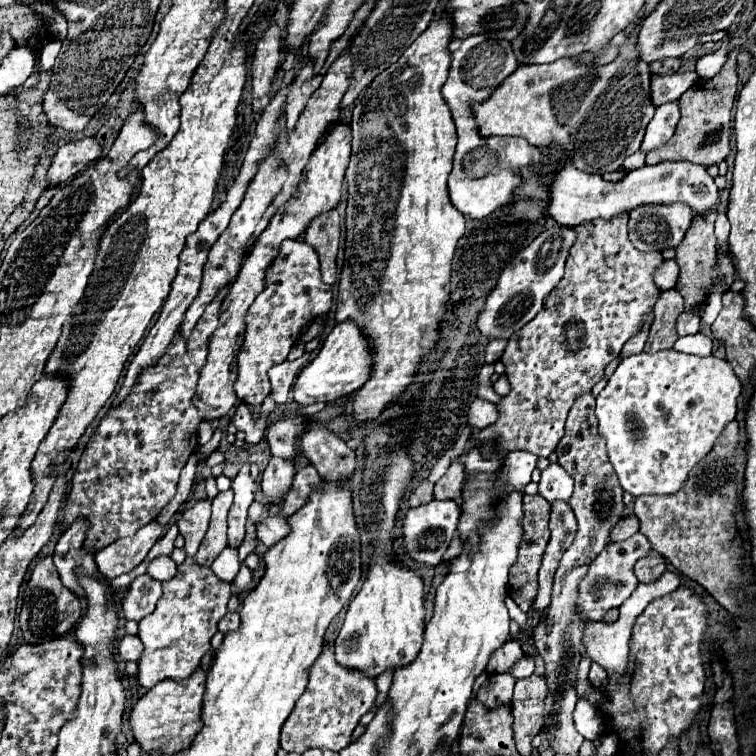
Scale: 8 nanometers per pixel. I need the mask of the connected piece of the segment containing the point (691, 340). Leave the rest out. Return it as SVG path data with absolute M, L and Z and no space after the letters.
M698 332L698 334L692 334L692 336L678 338L672 348L678 350L678 352L686 352L686 354L708 356L708 354L712 354L712 340L706 334Z

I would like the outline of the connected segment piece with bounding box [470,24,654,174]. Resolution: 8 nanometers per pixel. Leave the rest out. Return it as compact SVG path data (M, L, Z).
M638 24L638 28L634 30L634 34L630 34L630 36L626 36L626 34L622 32L622 34L616 34L616 36L612 38L612 44L620 46L622 50L620 50L620 56L618 56L614 62L606 64L606 66L588 66L590 54L582 54L580 58L570 58L570 60L556 60L556 62L552 62L552 64L518 66L518 72L512 72L512 76L508 76L486 100L474 102L474 104L470 106L472 112L474 112L474 116L476 116L476 124L478 124L480 134L482 134L482 136L494 136L494 134L496 134L496 136L522 136L522 138L526 138L532 146L538 146L538 148L554 142L554 144L564 146L566 150L572 152L572 164L574 164L578 170L586 170L586 172L590 172L590 174L604 174L604 172L620 170L624 158L630 156L630 154L634 154L636 150L640 150L640 144L642 144L646 126L648 126L648 122L650 122L652 116L654 116L654 104L652 104L652 100L650 100L650 70L648 70L648 64L642 62L642 60L638 58L638 52L636 52L636 34L638 34L638 30L640 30L640 24Z

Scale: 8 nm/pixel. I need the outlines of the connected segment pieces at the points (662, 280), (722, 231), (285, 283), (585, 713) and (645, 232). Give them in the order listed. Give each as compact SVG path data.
M664 260L664 264L660 264L656 276L656 286L664 292L664 290L670 290L676 286L678 282L678 264L674 260Z
M718 212L718 216L716 216L716 238L718 238L718 242L726 242L728 232L730 232L728 216L726 216L726 212Z
M284 240L280 254L272 262L266 278L266 290L258 294L246 316L244 344L238 354L236 396L244 404L260 406L270 394L268 370L286 360L292 344L300 340L302 330L316 318L324 316L332 306L332 288L322 282L318 254L302 240Z
M580 698L574 708L574 726L586 740L594 740L598 734L602 734L604 724L602 716L598 716L598 708L592 706L588 700Z
M644 204L630 212L628 236L638 250L676 248L690 228L692 212L686 204Z

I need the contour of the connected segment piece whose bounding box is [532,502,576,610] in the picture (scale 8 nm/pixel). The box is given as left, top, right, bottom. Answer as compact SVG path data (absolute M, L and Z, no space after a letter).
M556 502L552 506L552 514L550 514L550 530L552 530L552 538L548 542L548 548L544 552L544 560L538 572L538 596L534 600L534 610L544 610L550 604L550 594L552 594L552 580L554 580L554 572L558 568L558 560L562 558L562 552L566 552L566 548L572 544L574 540L574 532L576 532L576 518L572 508L566 502Z

